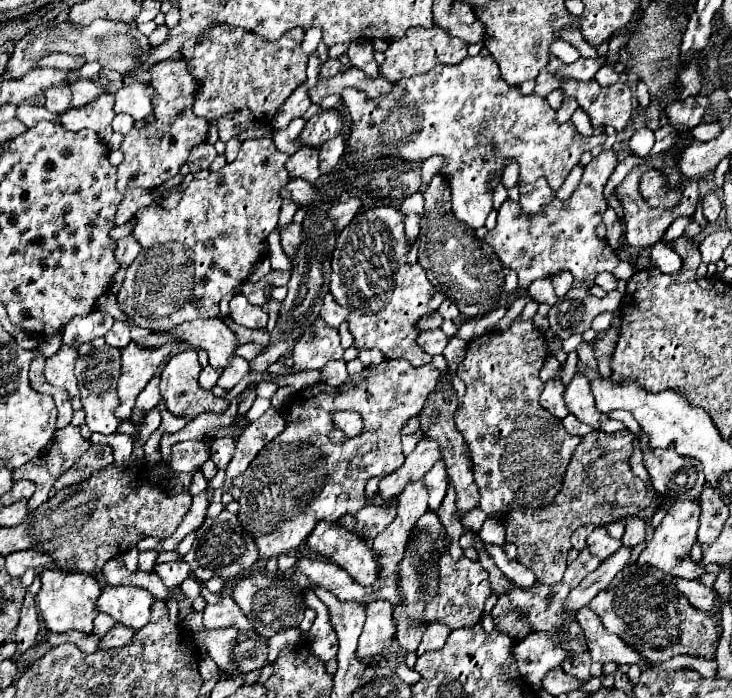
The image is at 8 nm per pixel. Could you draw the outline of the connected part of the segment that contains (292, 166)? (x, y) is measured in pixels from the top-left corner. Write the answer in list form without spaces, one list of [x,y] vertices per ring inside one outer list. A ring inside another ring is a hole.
[[[302,146],[296,154],[288,158],[286,170],[290,172],[290,178],[304,178],[308,182],[316,182],[316,178],[320,176],[318,150],[312,146]]]

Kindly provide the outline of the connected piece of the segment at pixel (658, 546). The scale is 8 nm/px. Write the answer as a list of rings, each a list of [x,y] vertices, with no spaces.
[[[694,500],[688,502],[676,502],[670,506],[668,516],[660,522],[660,526],[654,532],[654,538],[646,544],[646,548],[638,556],[638,564],[646,566],[656,566],[670,576],[678,578],[688,578],[688,580],[698,580],[706,574],[694,560],[690,560],[690,550],[696,544],[696,532],[698,532],[698,516],[700,516],[700,506]]]

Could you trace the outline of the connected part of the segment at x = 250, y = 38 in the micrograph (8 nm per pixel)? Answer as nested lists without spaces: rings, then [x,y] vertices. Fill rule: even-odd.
[[[220,24],[220,26],[214,26],[198,42],[190,42],[188,46],[184,46],[182,56],[188,60],[188,66],[194,74],[194,78],[200,78],[200,82],[202,82],[200,84],[200,94],[194,102],[194,114],[206,118],[210,124],[216,124],[222,116],[230,114],[230,108],[238,110],[242,106],[248,106],[258,124],[268,124],[274,118],[280,104],[306,78],[306,54],[302,52],[302,46],[300,46],[302,38],[304,38],[304,30],[292,28],[280,40],[264,42],[260,36],[256,36],[256,34],[252,34],[244,28]]]

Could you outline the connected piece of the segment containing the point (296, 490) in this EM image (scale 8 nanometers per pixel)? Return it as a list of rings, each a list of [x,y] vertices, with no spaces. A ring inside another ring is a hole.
[[[384,360],[378,366],[366,368],[362,374],[348,376],[348,380],[342,386],[330,386],[324,382],[314,384],[312,388],[306,388],[304,394],[300,394],[294,404],[286,410],[286,426],[284,430],[268,442],[258,456],[252,460],[248,470],[242,474],[242,494],[238,498],[240,510],[238,518],[256,540],[260,558],[270,558],[278,554],[286,554],[300,546],[304,538],[312,532],[314,524],[320,520],[338,522],[344,514],[350,514],[354,510],[360,510],[364,506],[364,486],[370,476],[384,478],[386,474],[392,474],[396,468],[402,466],[404,454],[400,444],[400,428],[408,422],[410,416],[418,416],[418,412],[424,408],[424,402],[428,394],[436,388],[438,382],[438,368],[434,364],[426,364],[420,368],[412,368],[406,360]],[[336,410],[360,410],[364,428],[360,434],[334,444],[328,434],[334,430],[332,412]]]

